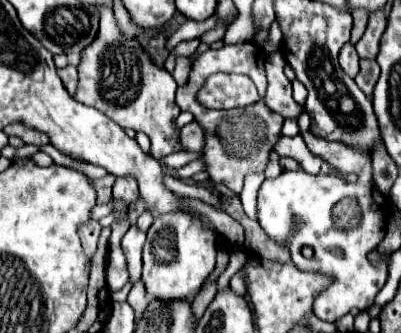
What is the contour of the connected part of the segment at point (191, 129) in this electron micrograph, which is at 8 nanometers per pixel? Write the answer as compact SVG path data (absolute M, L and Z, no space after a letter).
M194 121L180 129L180 145L184 151L192 151L192 153L200 153L200 149L204 147L202 129L194 125Z

